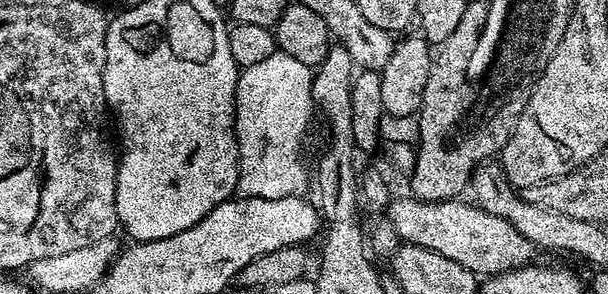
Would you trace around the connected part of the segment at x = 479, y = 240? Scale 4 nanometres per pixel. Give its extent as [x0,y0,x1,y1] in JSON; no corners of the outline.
[384,195,535,275]

